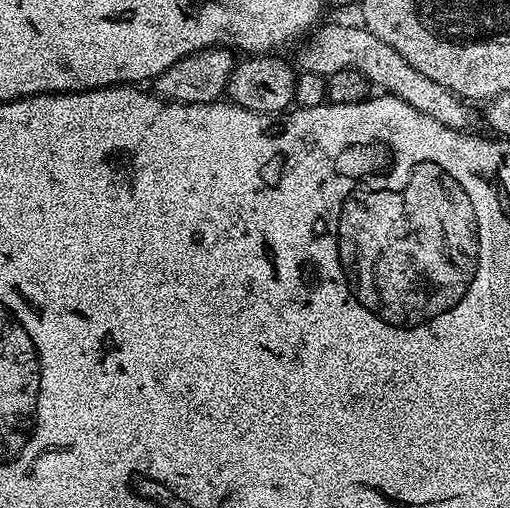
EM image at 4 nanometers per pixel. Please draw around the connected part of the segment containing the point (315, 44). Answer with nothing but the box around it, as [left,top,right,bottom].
[295,22,473,130]

